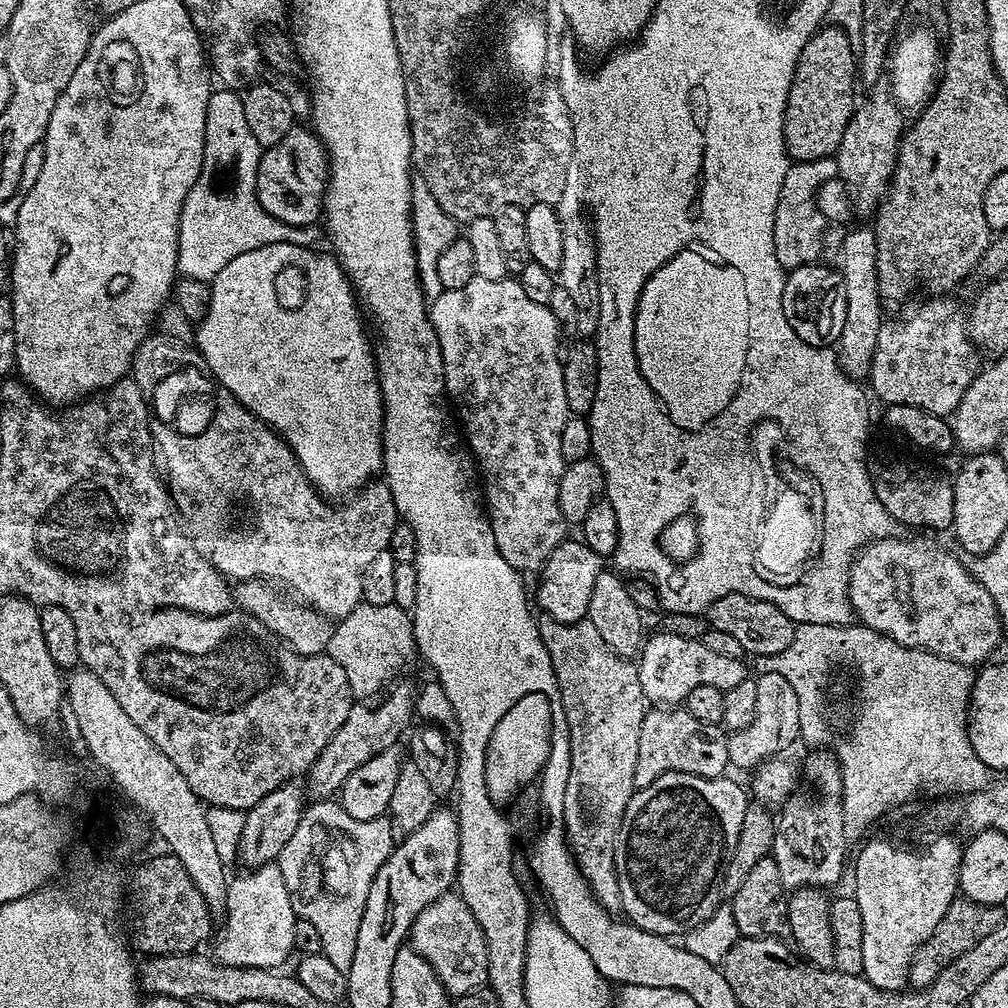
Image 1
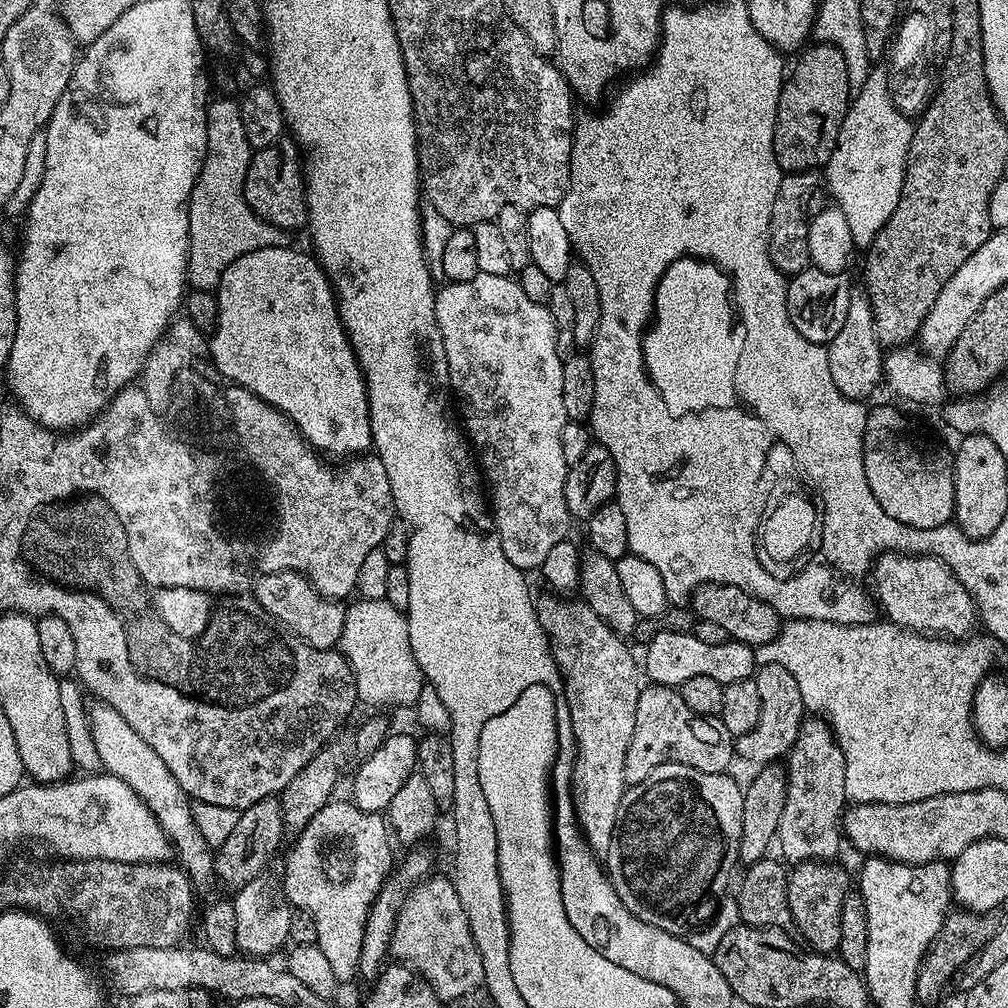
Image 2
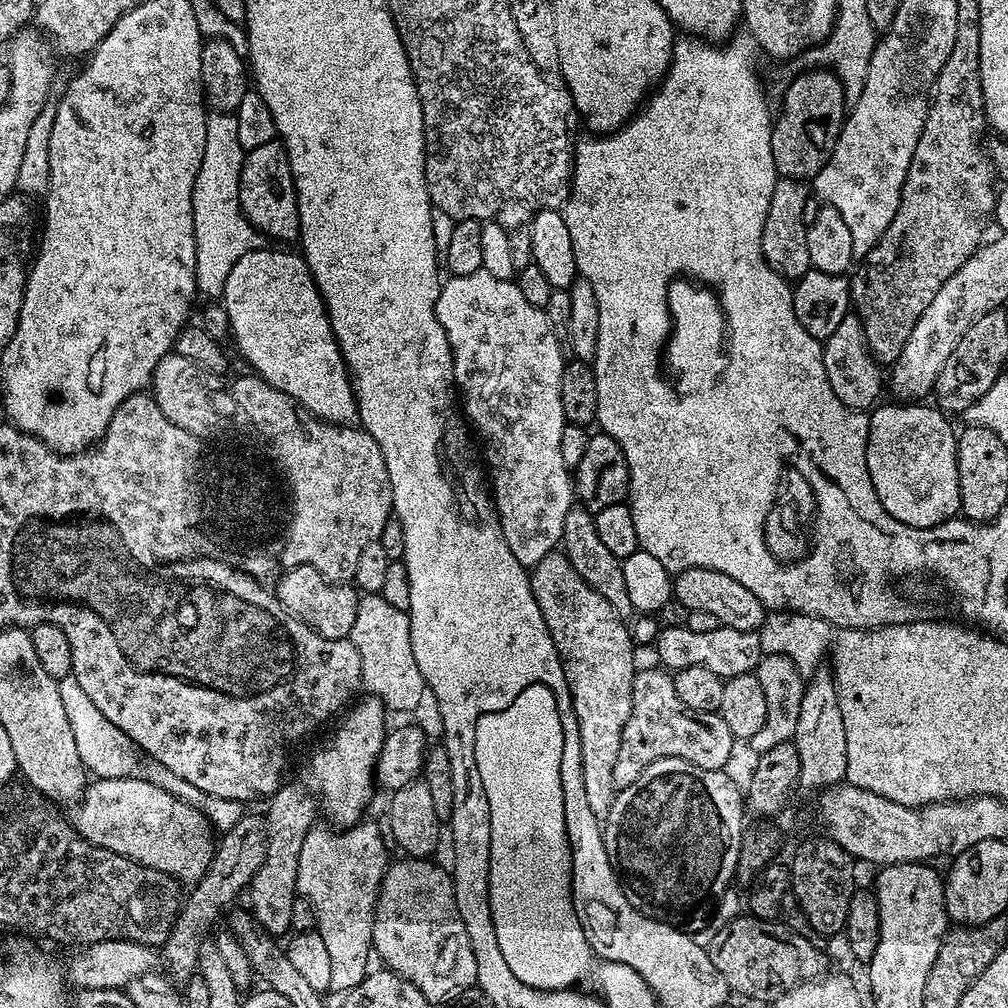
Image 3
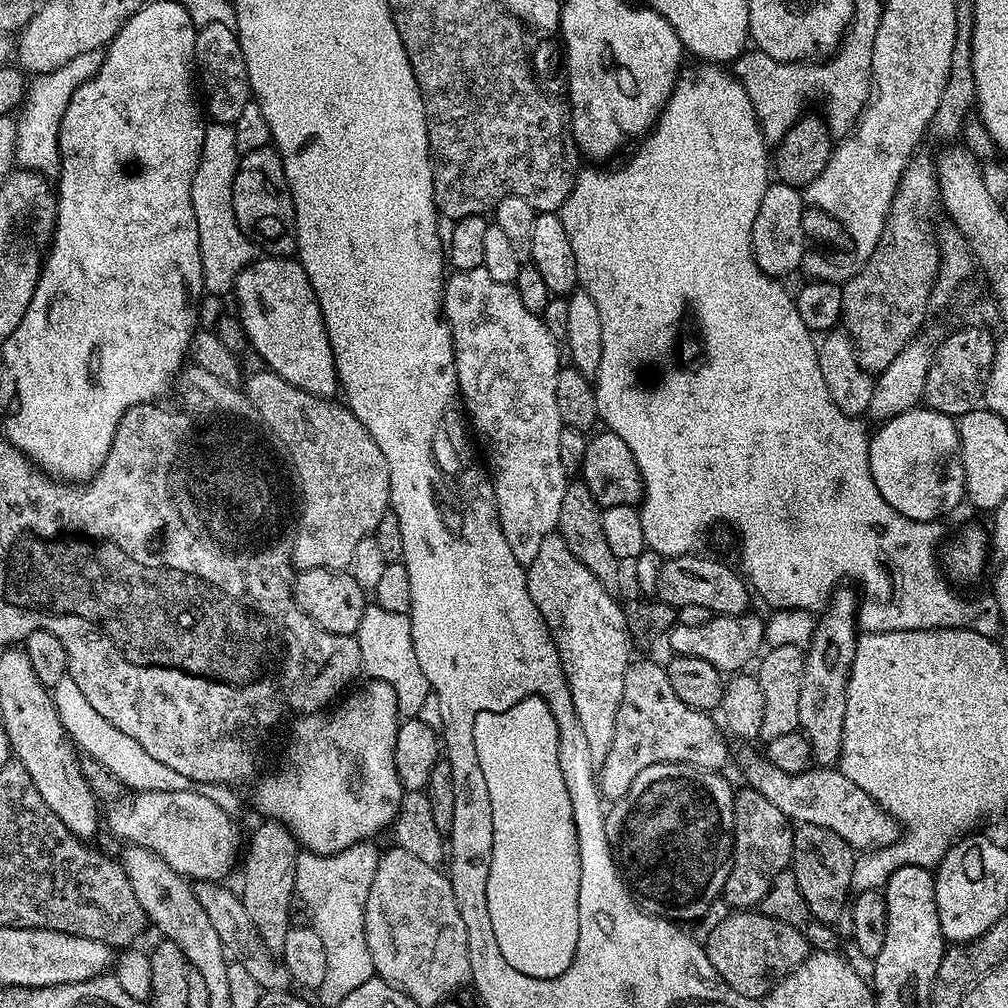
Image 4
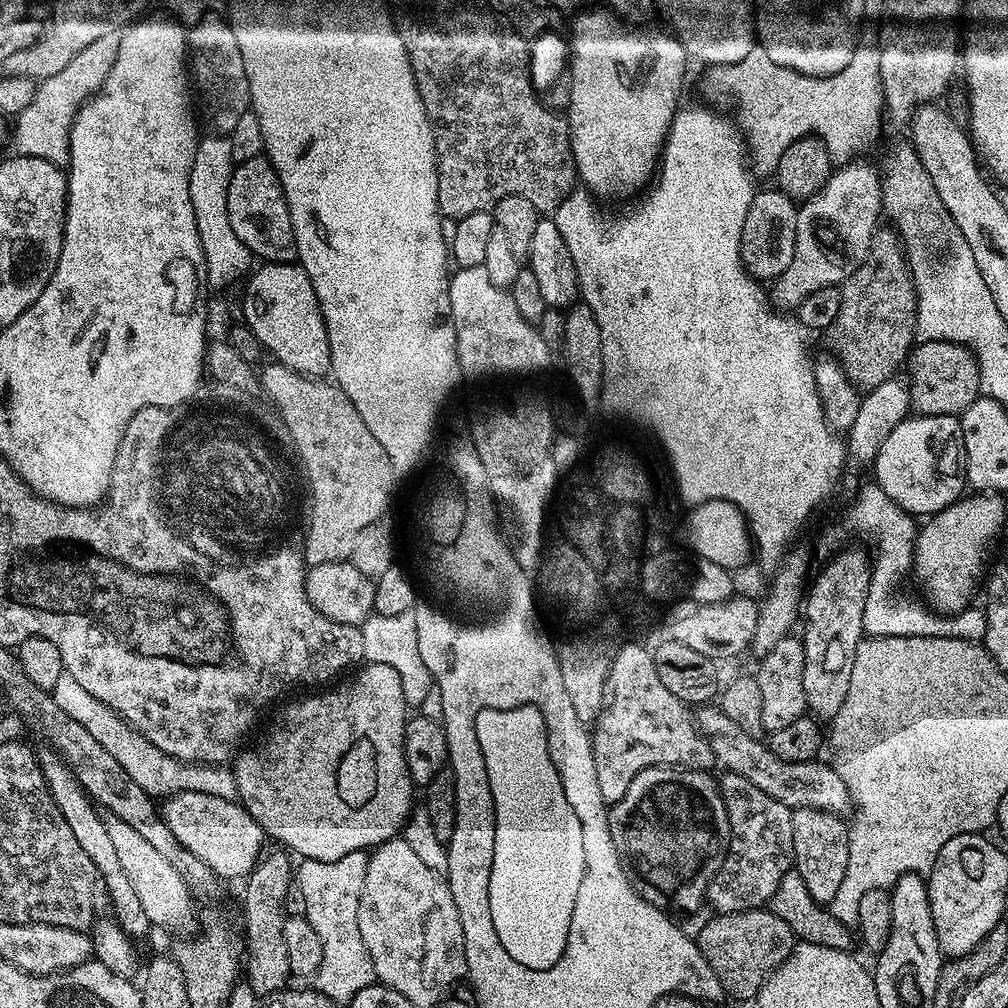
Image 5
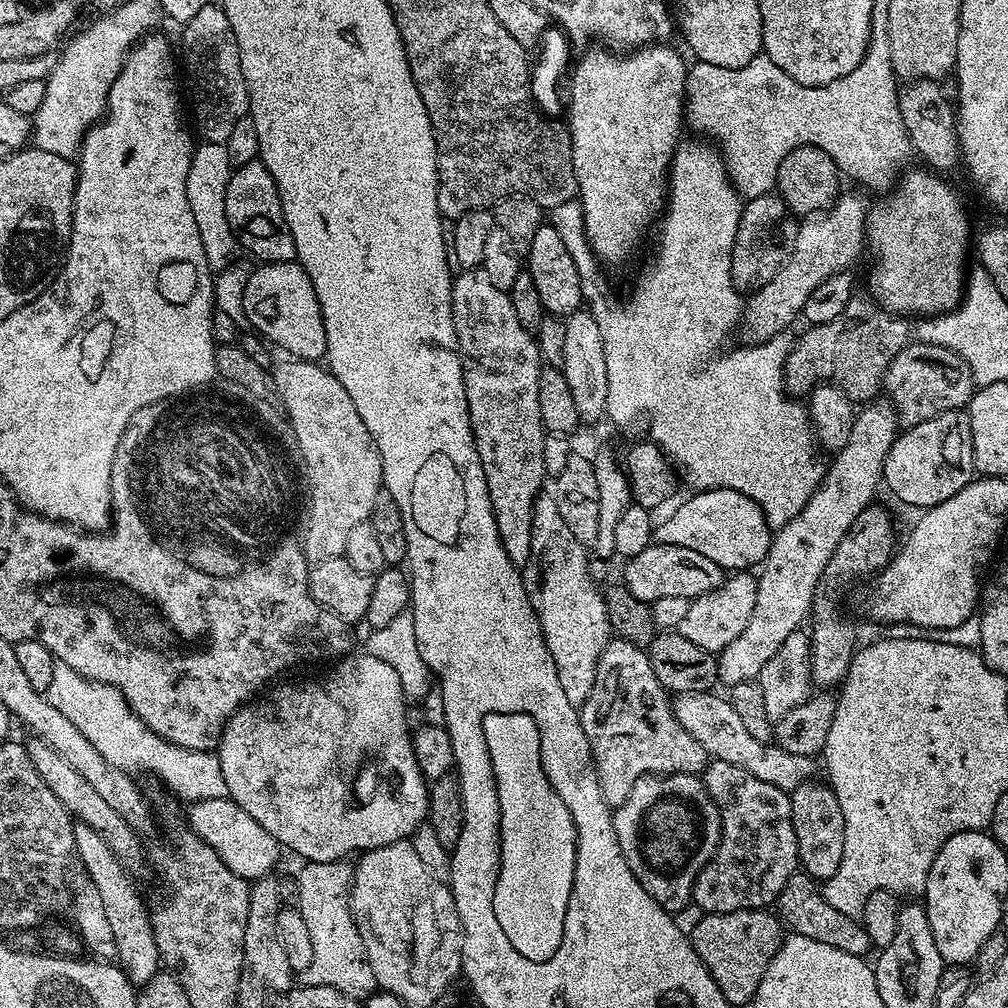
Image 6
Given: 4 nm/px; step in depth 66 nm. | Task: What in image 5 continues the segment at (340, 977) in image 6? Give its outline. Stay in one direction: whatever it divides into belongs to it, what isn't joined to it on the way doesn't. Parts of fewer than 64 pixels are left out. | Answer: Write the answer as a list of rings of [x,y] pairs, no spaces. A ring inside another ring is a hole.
[[[362,851],[351,852],[334,862],[301,859],[294,872],[295,887],[298,892],[300,888],[304,899],[303,915],[314,926],[318,938],[322,938],[322,966],[316,971],[314,988],[338,1006],[349,1004],[358,990],[366,990],[376,980],[366,942],[362,942],[362,930],[358,930],[358,902],[366,886],[368,858],[369,853]]]

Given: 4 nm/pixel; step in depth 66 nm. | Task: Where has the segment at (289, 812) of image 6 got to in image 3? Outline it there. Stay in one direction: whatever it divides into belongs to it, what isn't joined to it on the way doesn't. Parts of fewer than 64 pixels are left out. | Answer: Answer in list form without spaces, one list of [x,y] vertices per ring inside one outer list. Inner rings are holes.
[[[357,699],[343,713],[344,721],[333,730],[324,748],[314,749],[308,760],[307,787],[318,797],[323,815],[325,812],[333,820],[329,821],[336,826],[361,823],[363,816],[360,815],[367,810],[372,800],[372,786],[377,783],[376,764],[386,735],[386,709],[382,701],[367,699]]]

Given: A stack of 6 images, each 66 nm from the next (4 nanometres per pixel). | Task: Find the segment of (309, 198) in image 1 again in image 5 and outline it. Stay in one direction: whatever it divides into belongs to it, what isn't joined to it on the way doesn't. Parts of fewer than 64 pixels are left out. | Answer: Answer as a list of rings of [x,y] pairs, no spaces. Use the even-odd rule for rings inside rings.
[[[267,155],[255,156],[233,167],[230,190],[226,190],[226,214],[230,214],[234,234],[242,238],[253,257],[270,264],[291,264],[296,260],[296,239],[290,210],[286,206],[282,182]]]

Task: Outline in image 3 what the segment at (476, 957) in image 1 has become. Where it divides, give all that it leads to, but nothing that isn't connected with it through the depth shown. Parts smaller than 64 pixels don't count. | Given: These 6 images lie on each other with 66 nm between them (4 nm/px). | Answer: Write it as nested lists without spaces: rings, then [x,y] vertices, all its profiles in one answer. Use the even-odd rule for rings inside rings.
[[[400,858],[397,862],[389,863],[388,871],[384,873],[384,880],[380,883],[380,895],[376,898],[376,917],[374,918],[374,926],[372,927],[372,946],[375,955],[380,955],[380,960],[385,969],[389,972],[396,972],[402,978],[406,978],[414,986],[418,986],[418,990],[428,999],[429,1005],[436,1006],[436,1003],[447,1001],[449,998],[459,997],[461,994],[469,991],[468,987],[476,984],[476,975],[478,974],[478,962],[474,958],[474,950],[470,946],[470,938],[466,934],[466,926],[462,922],[462,914],[458,910],[458,902],[456,901],[456,887],[452,885],[452,878],[447,867],[439,868],[433,861],[428,858]]]

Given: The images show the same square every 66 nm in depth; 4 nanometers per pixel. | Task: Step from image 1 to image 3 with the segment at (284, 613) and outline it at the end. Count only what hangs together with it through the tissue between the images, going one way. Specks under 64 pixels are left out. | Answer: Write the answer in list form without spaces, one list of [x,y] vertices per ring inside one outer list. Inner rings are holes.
[[[293,564],[279,573],[274,594],[280,599],[280,605],[296,617],[300,623],[310,626],[322,638],[327,640],[347,640],[352,635],[354,617],[358,612],[360,596],[357,589],[348,582],[328,580],[314,566]]]

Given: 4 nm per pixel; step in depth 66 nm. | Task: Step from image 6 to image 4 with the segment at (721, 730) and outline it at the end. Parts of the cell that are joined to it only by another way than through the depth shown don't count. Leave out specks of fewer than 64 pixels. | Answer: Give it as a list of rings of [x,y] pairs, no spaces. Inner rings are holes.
[[[757,754],[745,762],[744,776],[748,779],[745,780],[747,787],[758,790],[762,798],[770,798],[770,802],[774,802],[774,806],[778,806],[778,810],[782,810],[782,814],[786,814],[789,821],[796,824],[826,826],[828,830],[834,830],[834,834],[838,834],[838,838],[842,838],[854,850],[875,850],[895,844],[902,835],[901,825],[896,823],[894,817],[882,810],[882,806],[878,806],[878,802],[874,802],[874,798],[870,798],[870,794],[862,790],[862,786],[854,786],[854,782],[850,782],[850,778],[846,778],[843,772],[835,767],[812,766],[806,772],[786,774],[786,770],[778,770],[778,766],[768,761],[767,756]]]

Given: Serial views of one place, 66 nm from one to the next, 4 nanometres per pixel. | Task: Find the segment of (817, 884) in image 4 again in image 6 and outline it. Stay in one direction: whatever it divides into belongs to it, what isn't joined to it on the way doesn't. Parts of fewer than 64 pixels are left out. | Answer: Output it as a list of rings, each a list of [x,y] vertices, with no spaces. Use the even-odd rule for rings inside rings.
[[[816,783],[800,784],[790,795],[792,798],[794,838],[798,842],[798,854],[800,855],[799,867],[807,872],[813,880],[823,882],[831,878],[834,870],[838,870],[838,866],[842,862],[842,846],[846,842],[846,822],[842,818],[842,806],[838,806],[838,798],[831,786]]]

